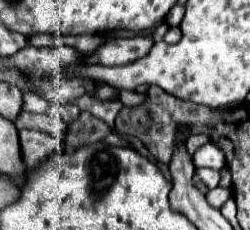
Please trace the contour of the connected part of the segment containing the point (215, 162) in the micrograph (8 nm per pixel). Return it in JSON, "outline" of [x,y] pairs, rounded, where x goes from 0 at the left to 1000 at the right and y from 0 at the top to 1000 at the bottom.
{"outline":[[[836,613],[772,665],[772,709],[780,709],[780,726],[884,735],[900,717],[900,683],[892,683],[892,657],[876,648],[876,630],[844,630],[844,613]]]}

